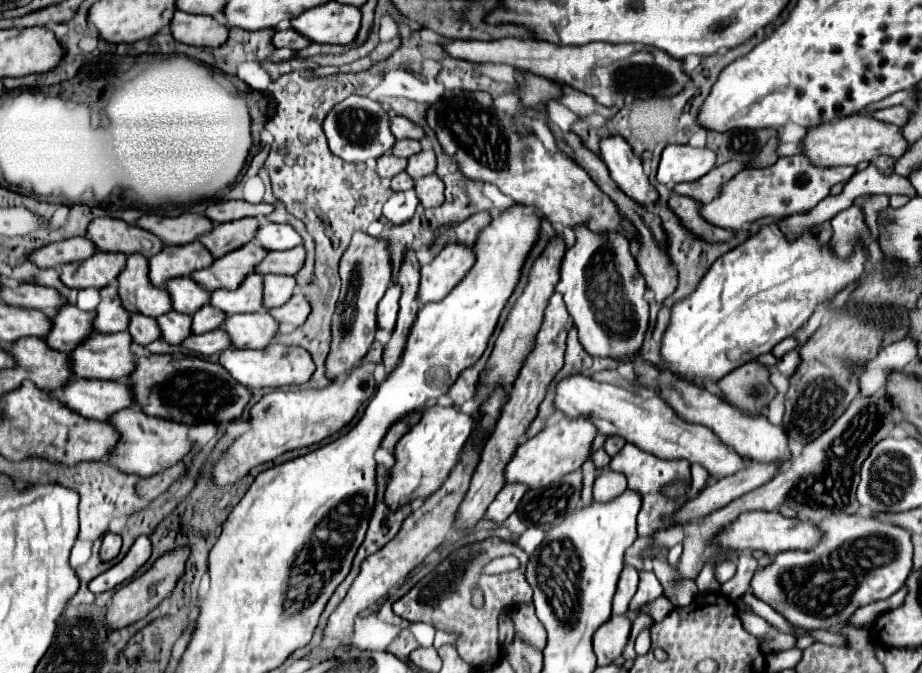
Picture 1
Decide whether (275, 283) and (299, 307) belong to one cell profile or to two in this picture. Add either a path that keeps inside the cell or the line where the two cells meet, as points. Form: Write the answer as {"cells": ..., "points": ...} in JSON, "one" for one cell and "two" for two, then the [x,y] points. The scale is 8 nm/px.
{"cells":"two","points":[[266,309],[278,308],[279,306],[283,306],[283,304],[286,304],[291,299],[291,296],[298,289]]}

